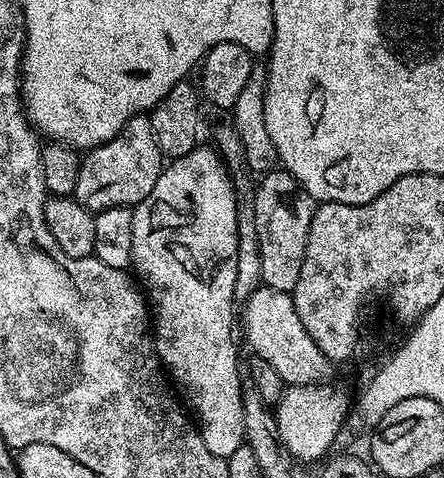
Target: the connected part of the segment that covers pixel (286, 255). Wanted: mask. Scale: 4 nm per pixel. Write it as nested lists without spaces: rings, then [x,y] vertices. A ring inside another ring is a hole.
[[[275,170],[259,180],[262,181],[259,184],[257,181],[254,188],[254,213],[262,284],[277,292],[293,293],[304,266],[304,250],[308,246],[308,230],[312,226],[316,201],[291,172]]]

